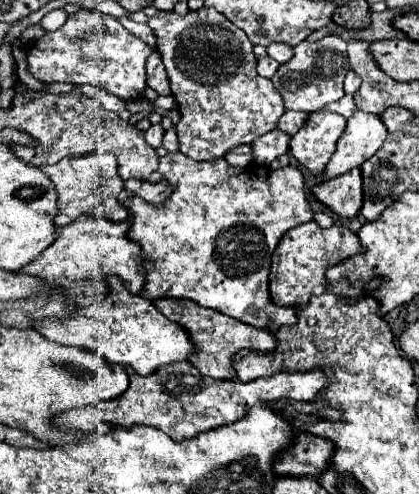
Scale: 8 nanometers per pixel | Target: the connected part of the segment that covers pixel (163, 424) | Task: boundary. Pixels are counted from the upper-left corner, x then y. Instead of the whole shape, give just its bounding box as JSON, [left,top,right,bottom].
[55,361,327,441]

